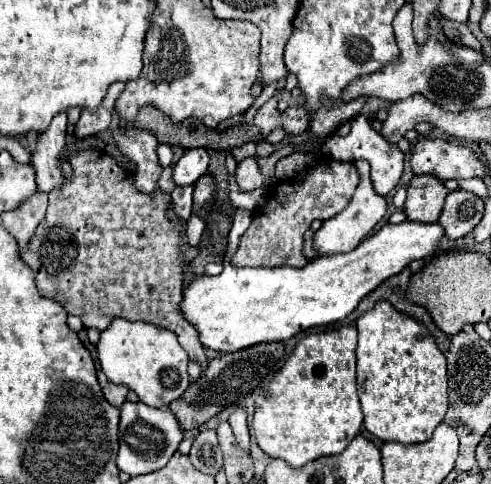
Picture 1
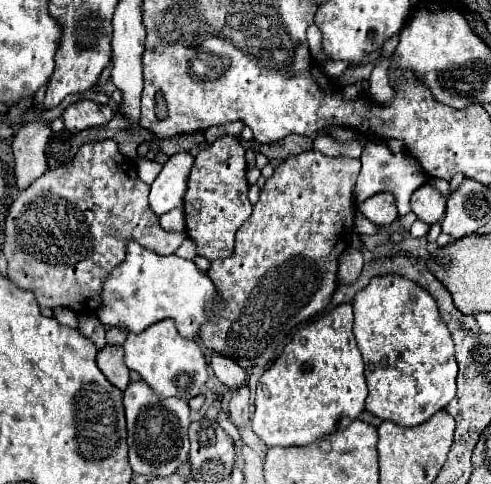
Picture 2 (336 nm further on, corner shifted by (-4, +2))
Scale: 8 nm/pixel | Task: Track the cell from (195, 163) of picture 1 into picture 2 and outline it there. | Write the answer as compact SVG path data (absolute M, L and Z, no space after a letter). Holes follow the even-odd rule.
M178 152L170 156L170 160L164 164L150 192L150 208L156 216L184 206L184 194L188 188L188 176L192 172L192 166L194 156L190 152Z

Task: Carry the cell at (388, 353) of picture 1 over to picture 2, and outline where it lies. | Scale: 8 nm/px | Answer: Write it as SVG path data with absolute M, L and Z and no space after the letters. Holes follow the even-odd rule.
M376 276L354 298L354 336L364 358L368 398L366 410L382 420L390 420L398 426L418 426L432 418L438 410L456 396L458 364L454 358L452 336L442 322L434 298L416 282L402 276Z

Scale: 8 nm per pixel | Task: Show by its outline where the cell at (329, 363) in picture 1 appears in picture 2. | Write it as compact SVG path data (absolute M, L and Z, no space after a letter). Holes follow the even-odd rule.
M340 304L316 322L300 328L256 388L252 428L266 446L306 446L344 430L364 410L364 362L352 334L352 306Z

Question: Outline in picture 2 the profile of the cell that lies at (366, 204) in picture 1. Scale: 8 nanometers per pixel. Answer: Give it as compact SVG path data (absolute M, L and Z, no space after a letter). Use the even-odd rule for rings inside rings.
M388 192L370 196L368 200L360 202L358 212L376 226L388 226L398 218L396 202L392 200L392 196L388 196Z

